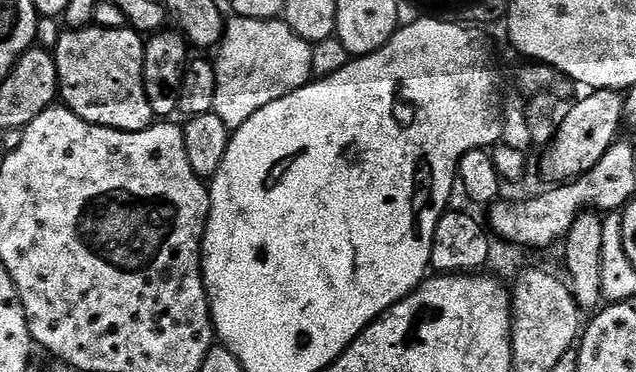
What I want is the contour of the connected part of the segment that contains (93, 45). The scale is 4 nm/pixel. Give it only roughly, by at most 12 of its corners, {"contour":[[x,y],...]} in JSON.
{"contour":[[63,29],[61,101],[113,130],[155,121],[143,35]]}

